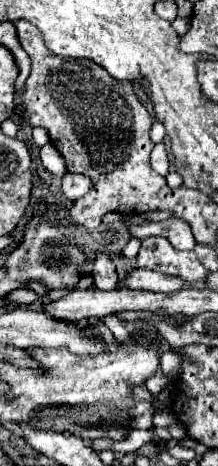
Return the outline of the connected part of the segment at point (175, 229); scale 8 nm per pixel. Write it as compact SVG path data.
M168 218L164 222L148 222L144 226L130 226L128 228L134 238L148 238L148 236L164 236L176 250L194 250L196 240L192 238L190 226L184 220Z

